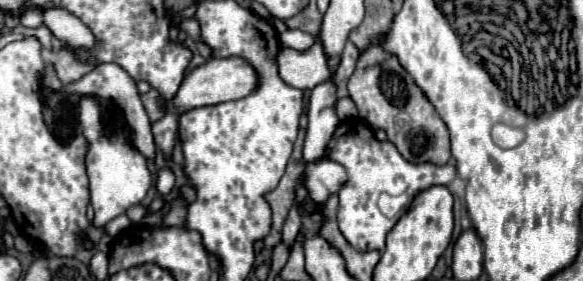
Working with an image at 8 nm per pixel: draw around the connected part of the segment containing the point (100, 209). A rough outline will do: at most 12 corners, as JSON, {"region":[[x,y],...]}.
{"region":[[97,97],[79,103],[89,141],[93,225],[123,215],[151,187],[145,157],[103,125]]}

